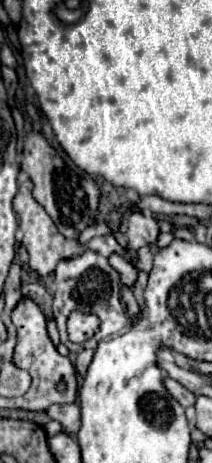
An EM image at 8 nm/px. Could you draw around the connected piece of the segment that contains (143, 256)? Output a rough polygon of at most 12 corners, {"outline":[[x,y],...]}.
{"outline":[[156,245],[136,251],[138,269],[148,273],[152,257],[158,251]]}

